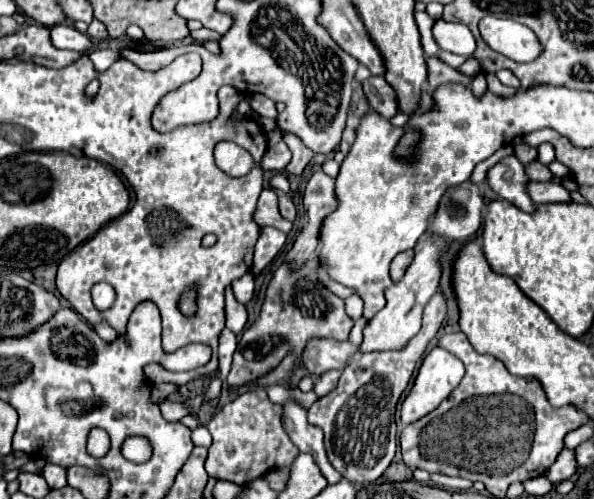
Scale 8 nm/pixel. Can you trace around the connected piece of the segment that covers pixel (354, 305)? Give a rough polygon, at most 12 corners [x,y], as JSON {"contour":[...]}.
{"contour":[[360,297],[346,299],[346,311],[354,321],[362,317]]}

